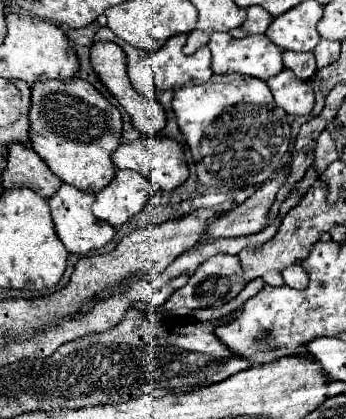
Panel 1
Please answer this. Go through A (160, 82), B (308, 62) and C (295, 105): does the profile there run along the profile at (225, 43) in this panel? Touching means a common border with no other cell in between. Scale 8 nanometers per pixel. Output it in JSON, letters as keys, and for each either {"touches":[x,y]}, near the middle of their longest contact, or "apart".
{"A":{"touches":[210,59]},"B":{"touches":[281,59]},"C":{"touches":[275,74]}}

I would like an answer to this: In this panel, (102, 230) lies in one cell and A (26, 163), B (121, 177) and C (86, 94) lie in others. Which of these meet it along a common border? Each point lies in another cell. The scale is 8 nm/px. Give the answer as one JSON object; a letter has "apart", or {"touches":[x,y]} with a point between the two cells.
{"A":{"touches":[55,190]},"B":{"touches":[99,218]},"C":{"touches":[77,188]}}

